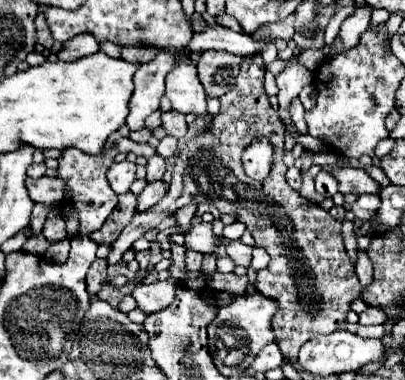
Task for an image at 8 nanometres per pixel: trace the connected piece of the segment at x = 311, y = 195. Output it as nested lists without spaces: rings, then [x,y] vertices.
[[[312,166],[308,171],[302,172],[303,184],[299,193],[302,197],[320,204],[324,197],[315,190],[314,178],[322,170],[321,166]]]

